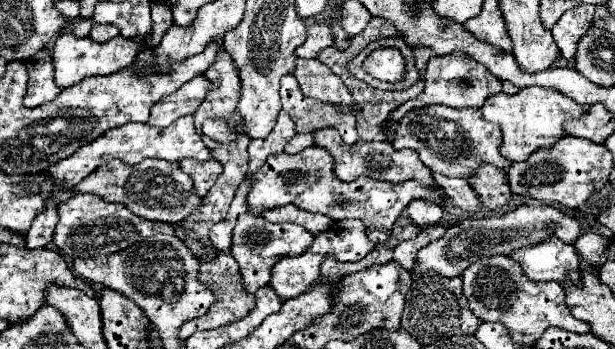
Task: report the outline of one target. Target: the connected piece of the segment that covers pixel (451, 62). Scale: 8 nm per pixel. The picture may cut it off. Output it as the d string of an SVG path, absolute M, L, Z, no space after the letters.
M454 52L448 56L434 56L434 58L430 58L428 68L426 68L424 92L418 98L412 98L412 100L404 102L402 106L398 106L396 110L392 110L386 118L386 122L390 122L390 124L400 122L410 110L414 110L418 106L430 106L430 104L444 104L444 106L450 106L456 110L482 108L486 98L490 98L498 92L502 92L502 82L498 78L494 78L482 64L478 64L476 60L470 60L466 54Z

